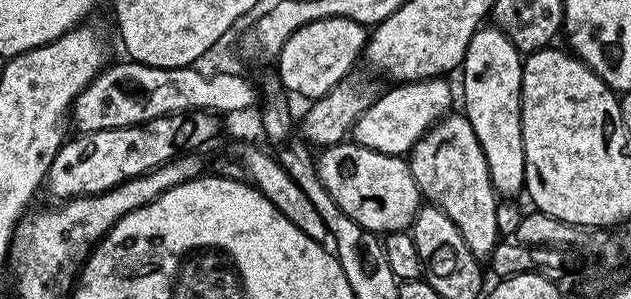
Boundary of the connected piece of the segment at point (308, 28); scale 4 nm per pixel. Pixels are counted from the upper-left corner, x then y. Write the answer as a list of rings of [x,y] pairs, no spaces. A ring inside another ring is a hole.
[[[324,18],[299,28],[283,44],[276,59],[276,73],[290,95],[302,94],[305,100],[321,98],[331,92],[344,78],[350,77],[357,58],[362,57],[367,41],[366,27],[346,18]]]

